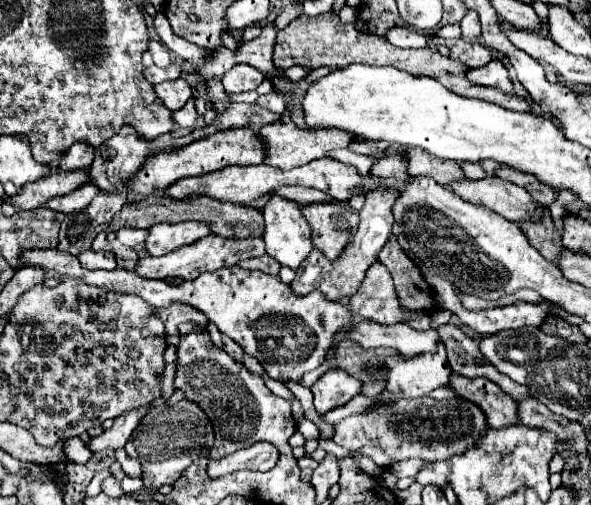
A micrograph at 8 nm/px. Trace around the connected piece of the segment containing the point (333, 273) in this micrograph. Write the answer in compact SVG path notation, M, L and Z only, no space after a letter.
M395 188L373 190L371 194L367 194L365 196L365 206L361 210L359 230L355 232L355 236L351 236L351 240L343 248L343 254L339 254L335 260L329 260L329 258L325 258L325 254L319 248L313 248L309 258L297 270L297 278L291 282L291 288L295 290L295 294L305 296L313 290L319 290L331 300L341 300L341 298L353 296L357 292L359 284L363 282L367 268L371 266L371 262L377 262L377 256L379 256L381 248L387 244L387 240L391 236L391 226L393 226L391 206L395 204L397 194L399 192Z

